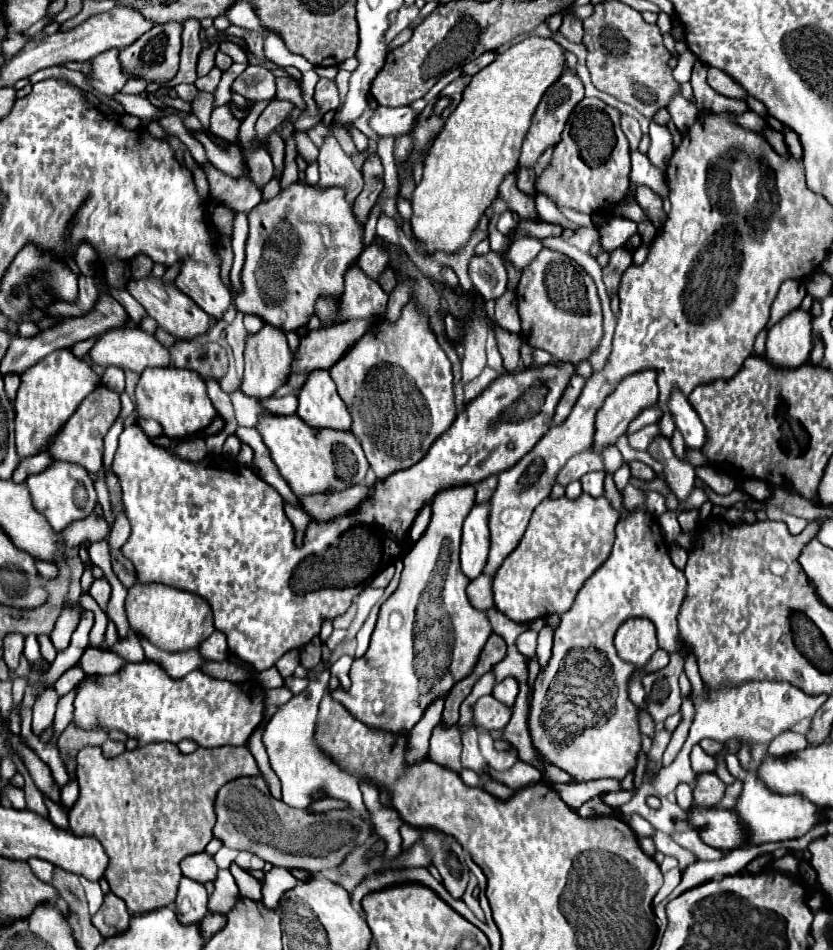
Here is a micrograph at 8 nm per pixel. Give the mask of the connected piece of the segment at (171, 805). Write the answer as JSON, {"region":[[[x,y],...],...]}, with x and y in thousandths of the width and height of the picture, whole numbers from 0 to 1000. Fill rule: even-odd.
{"region":[[[192,781],[158,792],[149,792],[142,798],[125,798],[120,787],[101,787],[94,798],[91,821],[96,825],[96,838],[82,853],[84,874],[96,880],[113,880],[122,886],[132,909],[127,926],[132,937],[144,943],[154,960],[170,962],[173,958],[187,958],[204,954],[211,947],[214,931],[218,924],[216,907],[226,899],[242,897],[255,884],[255,869],[259,865],[257,844],[262,832],[286,817],[310,817],[305,796],[295,785],[264,785],[264,787],[238,787],[230,794],[218,794],[211,783]]]}

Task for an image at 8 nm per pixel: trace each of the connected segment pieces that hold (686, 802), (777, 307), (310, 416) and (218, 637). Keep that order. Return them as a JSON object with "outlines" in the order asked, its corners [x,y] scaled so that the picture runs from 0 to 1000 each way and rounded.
{"outlines":[[[[819,823],[819,825],[814,825],[814,829],[812,829],[812,842],[814,842],[814,848],[819,851],[819,853],[826,853],[828,848],[831,848],[831,844],[833,844],[833,840],[831,840],[831,827],[828,825],[824,825],[824,823]]],[[[944,295],[936,305],[934,305],[934,312],[927,320],[927,331],[924,331],[924,339],[922,339],[922,345],[927,341],[932,341],[934,337],[939,337],[946,328],[956,326],[963,316],[968,312],[968,301],[963,295]]],[[[375,389],[358,408],[358,438],[377,451],[420,453],[423,440],[394,389]]],[[[262,663],[257,667],[252,667],[242,678],[240,678],[242,688],[250,695],[271,695],[274,693],[274,680],[271,680],[271,672],[269,667],[264,667]]]]}

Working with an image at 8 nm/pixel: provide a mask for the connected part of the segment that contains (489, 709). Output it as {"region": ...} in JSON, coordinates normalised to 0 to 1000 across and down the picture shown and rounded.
{"region":[[[591,731],[579,733],[569,743],[569,764],[583,766],[583,768],[600,768],[610,762],[615,754],[615,747],[591,735]]]}

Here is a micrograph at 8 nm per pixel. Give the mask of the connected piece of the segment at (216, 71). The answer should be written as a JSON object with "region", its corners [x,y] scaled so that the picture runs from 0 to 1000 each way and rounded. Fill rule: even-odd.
{"region":[[[256,71],[250,79],[236,82],[235,93],[239,96],[256,98],[265,83],[267,75],[262,71]]]}

